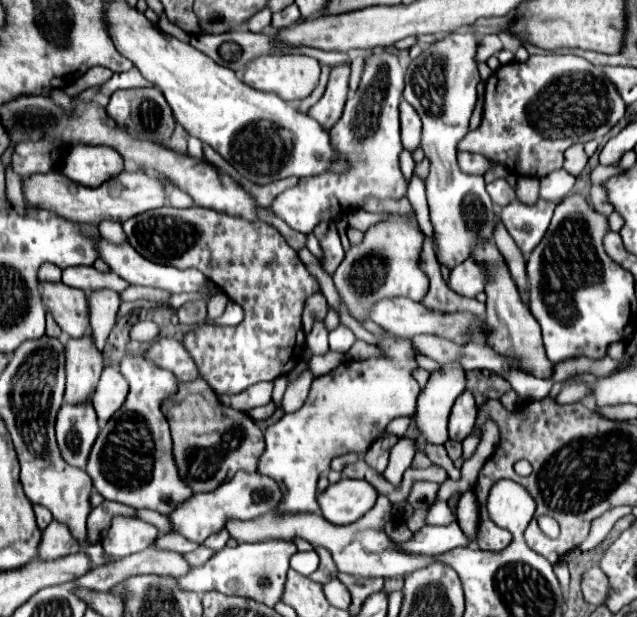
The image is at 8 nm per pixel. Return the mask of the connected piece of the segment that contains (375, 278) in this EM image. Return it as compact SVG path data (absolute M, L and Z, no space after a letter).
M390 214L386 220L370 226L364 232L362 242L352 244L346 250L346 256L332 278L342 302L356 320L364 320L372 302L382 298L406 296L414 302L422 302L428 292L428 276L420 270L422 244L424 234L414 216Z

